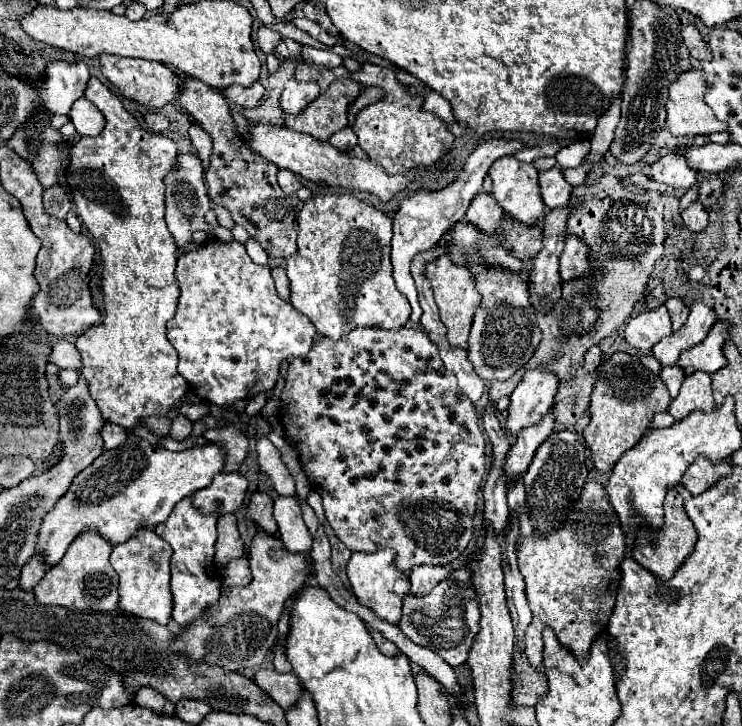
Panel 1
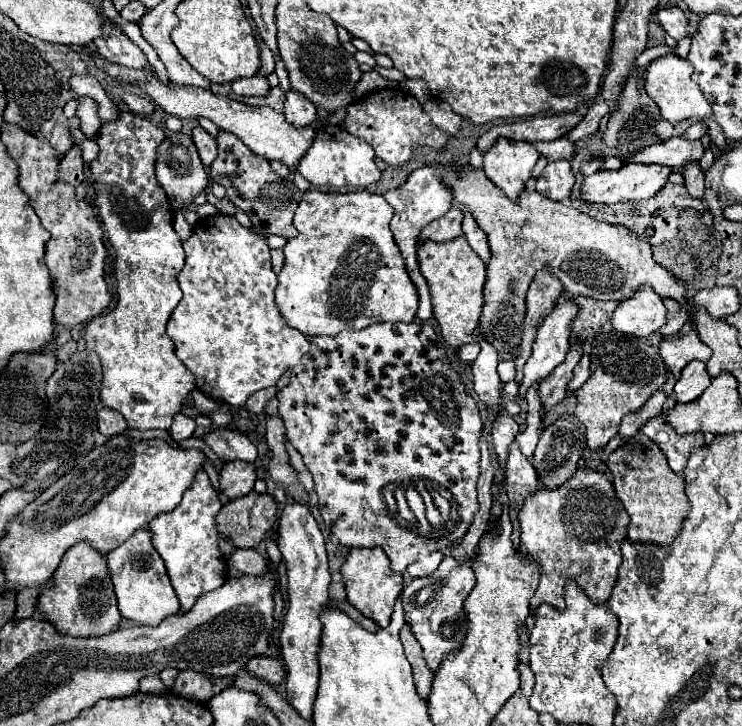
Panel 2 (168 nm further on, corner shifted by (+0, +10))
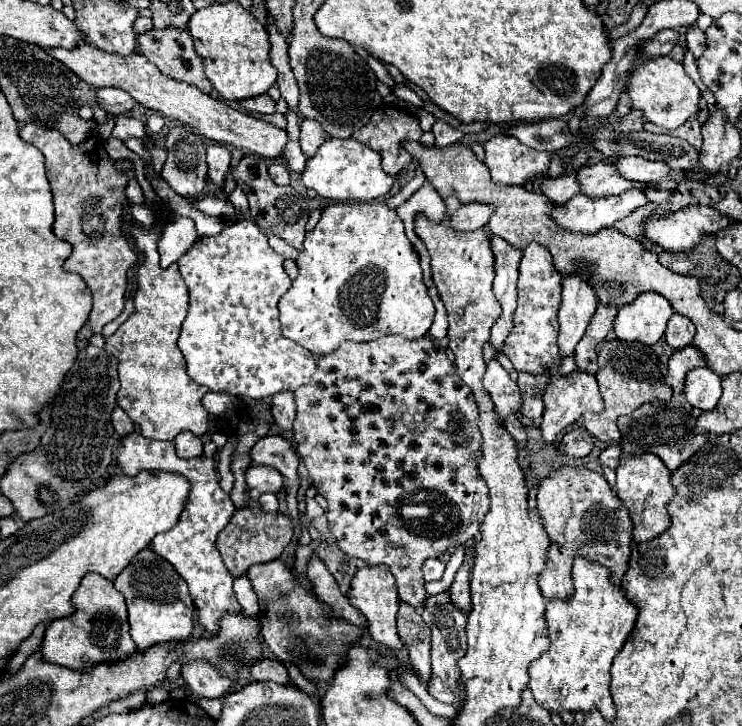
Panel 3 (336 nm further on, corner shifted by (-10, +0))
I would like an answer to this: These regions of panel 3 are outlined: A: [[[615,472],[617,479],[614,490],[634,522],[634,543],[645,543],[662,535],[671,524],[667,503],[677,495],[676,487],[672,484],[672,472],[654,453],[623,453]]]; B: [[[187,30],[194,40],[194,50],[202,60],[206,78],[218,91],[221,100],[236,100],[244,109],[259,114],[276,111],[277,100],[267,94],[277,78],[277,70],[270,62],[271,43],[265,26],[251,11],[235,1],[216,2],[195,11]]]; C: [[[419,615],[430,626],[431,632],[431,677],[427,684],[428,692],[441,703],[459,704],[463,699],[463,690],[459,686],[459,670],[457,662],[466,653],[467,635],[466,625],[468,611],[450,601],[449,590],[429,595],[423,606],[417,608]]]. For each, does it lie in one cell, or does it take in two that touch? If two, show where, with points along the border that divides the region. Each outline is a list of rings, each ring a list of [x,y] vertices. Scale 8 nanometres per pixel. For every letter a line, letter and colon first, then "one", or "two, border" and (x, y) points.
A: one
B: two, border (266, 93), (258, 93), (243, 98), (239, 102)
C: one

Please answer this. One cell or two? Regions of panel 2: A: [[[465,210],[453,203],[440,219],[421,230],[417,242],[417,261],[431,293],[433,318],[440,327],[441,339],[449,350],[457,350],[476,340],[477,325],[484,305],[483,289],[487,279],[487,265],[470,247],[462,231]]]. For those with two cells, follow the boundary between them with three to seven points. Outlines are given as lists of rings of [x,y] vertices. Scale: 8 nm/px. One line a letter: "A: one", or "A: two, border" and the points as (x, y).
A: two, border (462, 235), (443, 241), (420, 239)

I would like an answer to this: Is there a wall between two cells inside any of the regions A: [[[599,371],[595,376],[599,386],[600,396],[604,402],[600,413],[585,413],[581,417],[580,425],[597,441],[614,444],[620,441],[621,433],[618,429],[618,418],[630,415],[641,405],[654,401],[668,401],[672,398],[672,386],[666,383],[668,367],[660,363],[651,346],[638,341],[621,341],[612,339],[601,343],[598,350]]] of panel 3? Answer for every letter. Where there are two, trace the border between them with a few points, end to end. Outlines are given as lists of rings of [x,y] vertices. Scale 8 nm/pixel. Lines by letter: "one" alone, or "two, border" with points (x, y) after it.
A: one

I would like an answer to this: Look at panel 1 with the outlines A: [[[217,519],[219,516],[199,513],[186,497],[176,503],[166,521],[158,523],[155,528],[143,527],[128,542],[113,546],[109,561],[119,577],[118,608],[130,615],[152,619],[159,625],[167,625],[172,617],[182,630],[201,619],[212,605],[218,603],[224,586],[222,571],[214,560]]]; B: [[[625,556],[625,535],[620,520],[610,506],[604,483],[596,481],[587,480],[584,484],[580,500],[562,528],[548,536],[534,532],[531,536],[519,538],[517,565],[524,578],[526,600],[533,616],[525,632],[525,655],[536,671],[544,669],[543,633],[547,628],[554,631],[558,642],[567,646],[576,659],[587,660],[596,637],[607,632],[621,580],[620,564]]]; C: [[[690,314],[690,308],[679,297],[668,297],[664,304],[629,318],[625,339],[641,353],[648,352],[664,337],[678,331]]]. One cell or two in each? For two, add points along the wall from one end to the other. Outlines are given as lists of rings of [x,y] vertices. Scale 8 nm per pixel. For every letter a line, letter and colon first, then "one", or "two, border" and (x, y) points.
A: two, border (153, 528), (172, 550), (169, 558), (171, 616)
B: one
C: two, border (662, 304), (667, 309), (673, 331)

